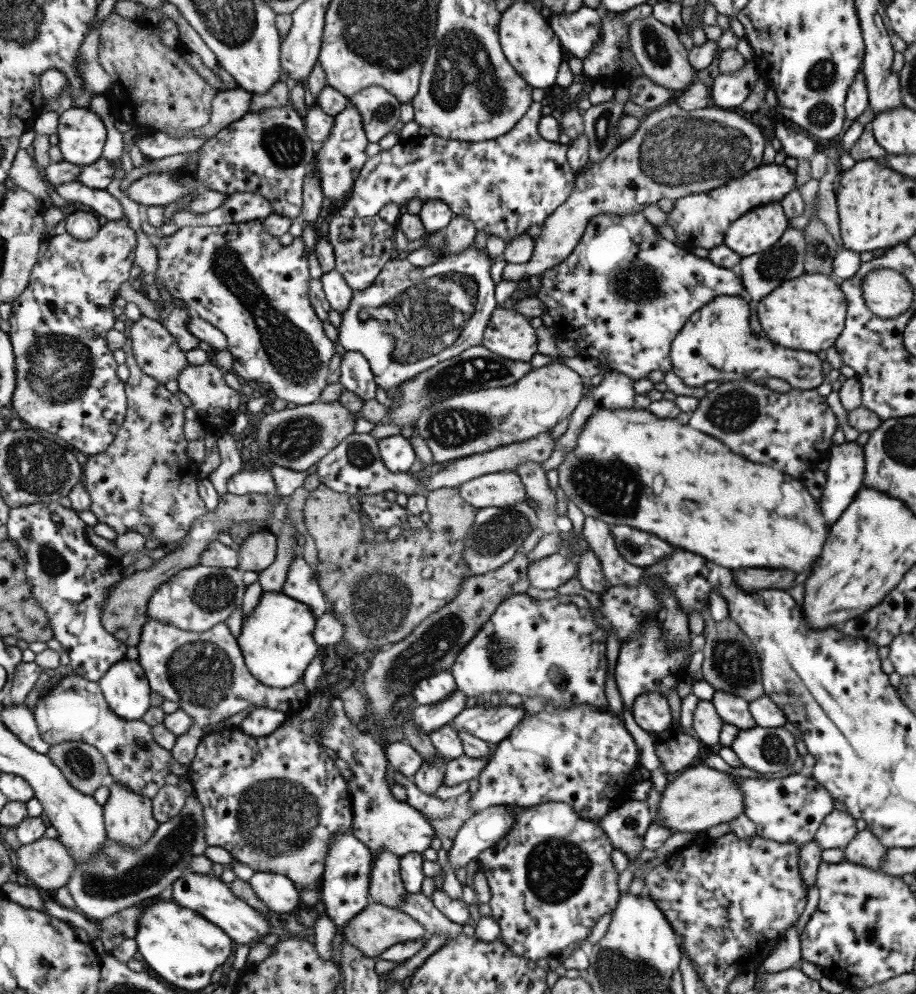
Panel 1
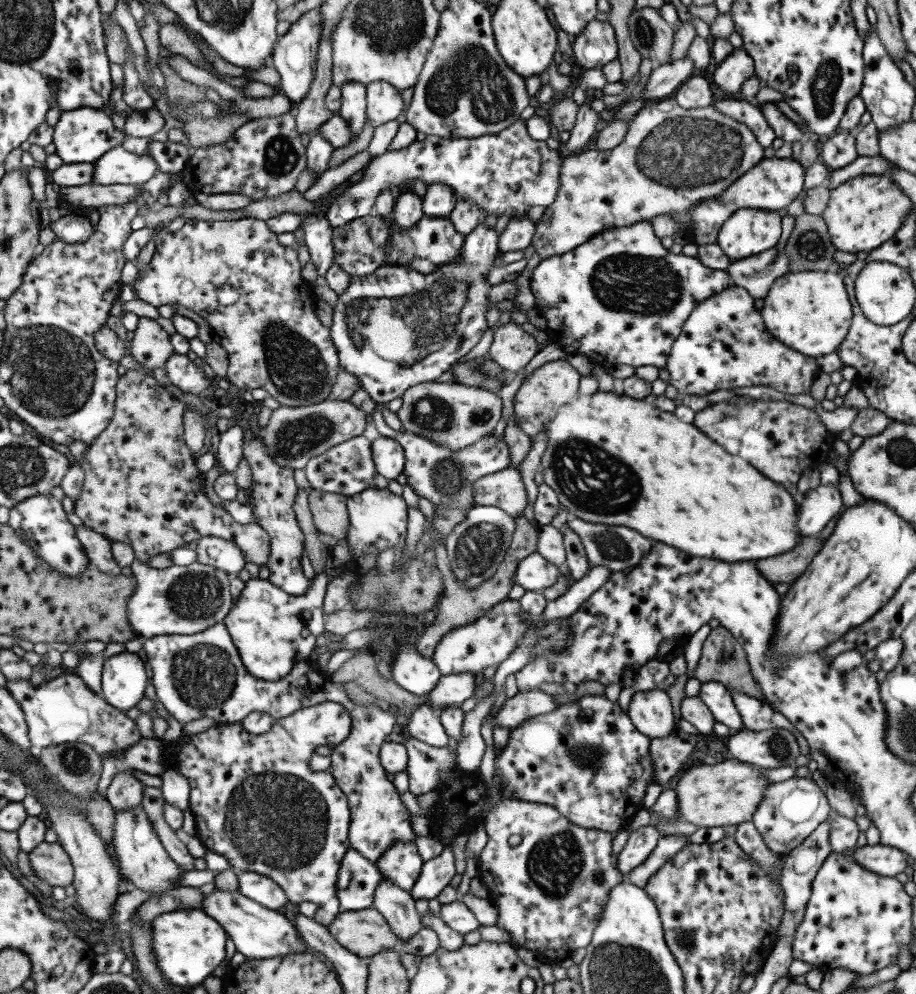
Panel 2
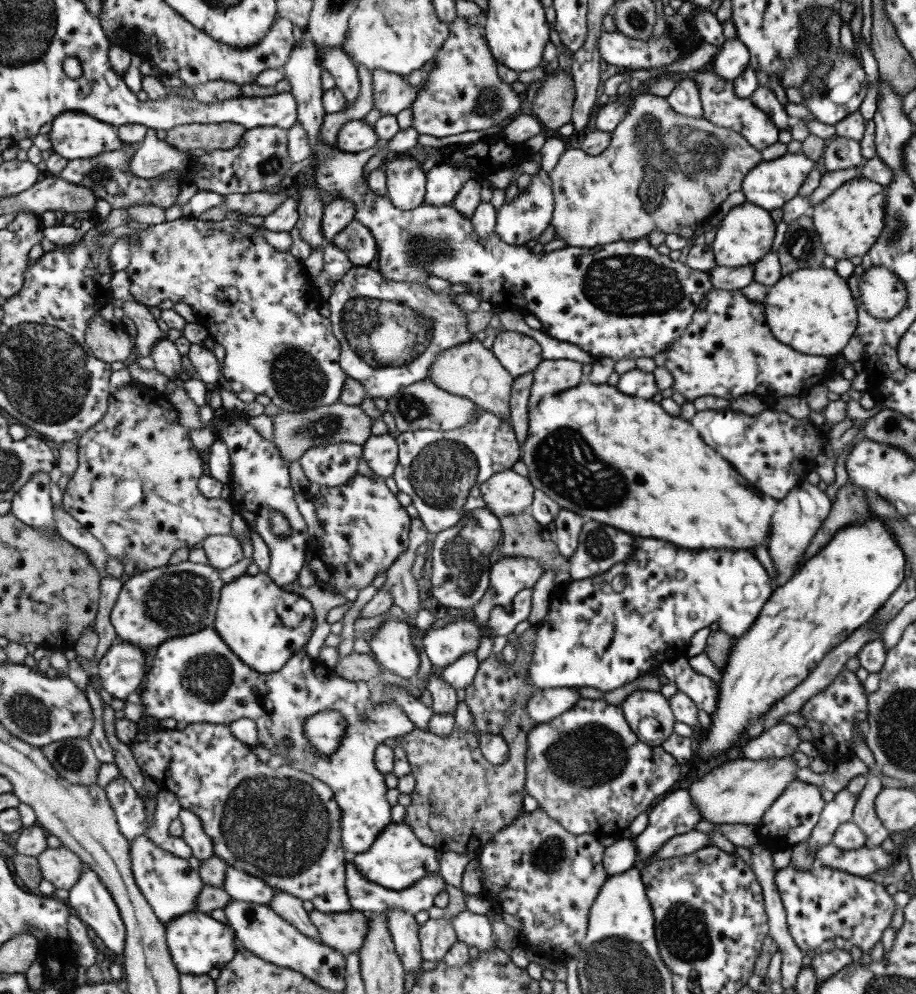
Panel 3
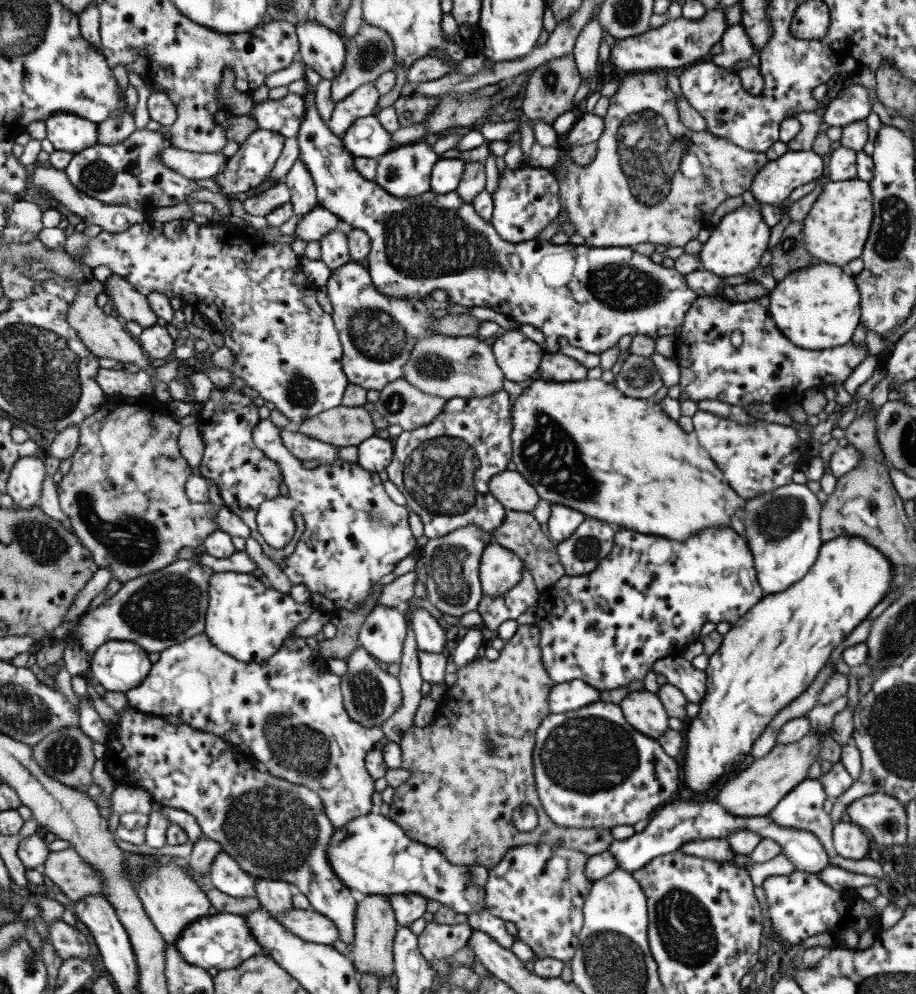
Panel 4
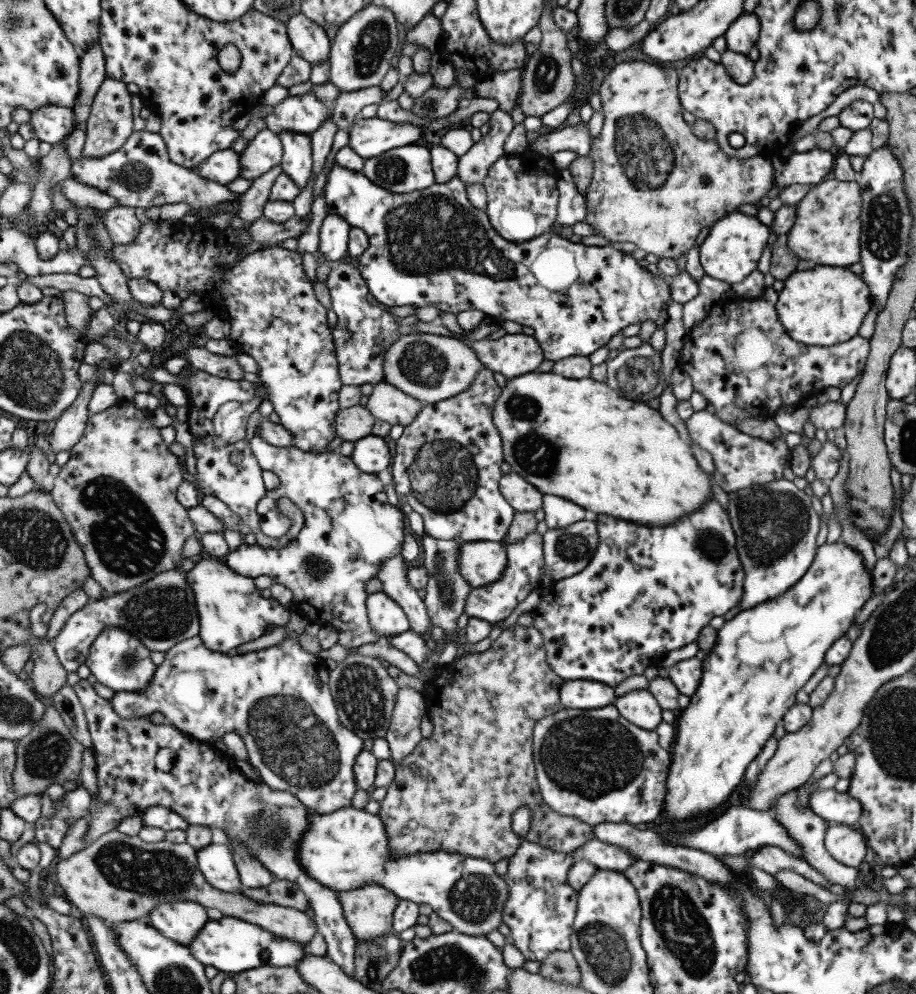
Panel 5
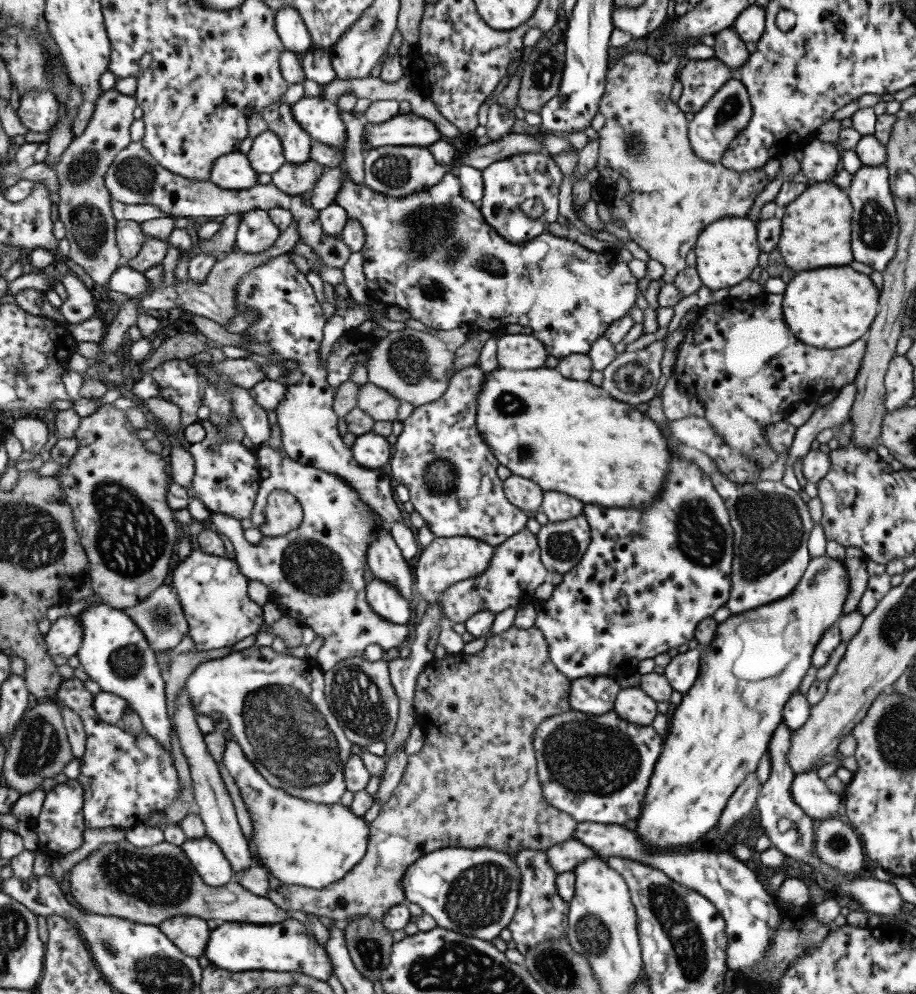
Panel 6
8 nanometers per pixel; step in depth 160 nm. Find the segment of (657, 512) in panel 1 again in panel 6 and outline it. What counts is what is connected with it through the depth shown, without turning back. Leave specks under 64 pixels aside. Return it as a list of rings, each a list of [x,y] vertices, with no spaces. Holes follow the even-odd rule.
[[[543,366],[537,370],[509,370],[504,368],[495,368],[493,372],[484,373],[482,380],[482,389],[476,398],[475,410],[475,429],[479,431],[483,441],[491,450],[491,455],[495,456],[497,463],[505,466],[511,471],[511,475],[516,475],[527,480],[531,480],[535,485],[539,486],[542,492],[557,491],[567,494],[568,497],[577,498],[583,504],[591,503],[605,508],[611,506],[633,506],[633,508],[647,508],[659,494],[659,486],[663,482],[663,476],[667,474],[667,468],[670,469],[671,451],[667,449],[667,439],[663,437],[662,430],[657,428],[657,424],[652,422],[645,412],[641,413],[637,410],[636,405],[625,404],[611,398],[605,390],[599,386],[589,384],[589,382],[577,382],[577,380],[567,380],[563,378],[559,371],[554,368]]]

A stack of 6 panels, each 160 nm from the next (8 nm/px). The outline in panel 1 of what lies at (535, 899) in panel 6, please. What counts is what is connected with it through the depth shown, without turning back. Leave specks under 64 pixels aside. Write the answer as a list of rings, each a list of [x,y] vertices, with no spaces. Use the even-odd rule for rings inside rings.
[[[544,802],[530,807],[511,808],[514,810],[514,823],[509,830],[495,844],[488,846],[485,850],[481,850],[477,860],[478,871],[485,876],[491,894],[488,905],[491,907],[490,918],[499,926],[499,937],[501,942],[513,952],[513,954],[521,956],[533,962],[547,958],[547,956],[555,956],[561,950],[571,947],[573,942],[583,941],[592,930],[599,917],[611,913],[618,902],[619,890],[617,890],[618,872],[615,870],[610,859],[612,844],[607,838],[606,832],[597,824],[583,820],[572,808],[571,805],[564,802]]]

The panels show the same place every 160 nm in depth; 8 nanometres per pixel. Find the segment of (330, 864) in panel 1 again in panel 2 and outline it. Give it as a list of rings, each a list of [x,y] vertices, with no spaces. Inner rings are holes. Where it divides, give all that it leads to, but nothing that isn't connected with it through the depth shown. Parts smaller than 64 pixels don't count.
[[[351,848],[345,851],[337,873],[335,898],[341,911],[372,907],[373,891],[380,874],[373,861],[363,858]]]

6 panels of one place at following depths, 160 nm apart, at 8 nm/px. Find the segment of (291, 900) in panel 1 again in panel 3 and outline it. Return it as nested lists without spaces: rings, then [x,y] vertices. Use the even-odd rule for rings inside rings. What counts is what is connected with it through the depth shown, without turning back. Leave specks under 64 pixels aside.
[[[226,865],[222,890],[233,901],[253,902],[268,907],[275,894],[266,882],[229,865]]]

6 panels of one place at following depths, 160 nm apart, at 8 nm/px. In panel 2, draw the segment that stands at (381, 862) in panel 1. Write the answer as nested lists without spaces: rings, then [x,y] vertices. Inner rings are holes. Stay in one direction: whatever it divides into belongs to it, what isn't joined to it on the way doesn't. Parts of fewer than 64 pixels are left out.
[[[382,876],[373,891],[372,908],[381,914],[389,925],[391,933],[397,937],[398,944],[405,943],[422,928],[409,892]]]

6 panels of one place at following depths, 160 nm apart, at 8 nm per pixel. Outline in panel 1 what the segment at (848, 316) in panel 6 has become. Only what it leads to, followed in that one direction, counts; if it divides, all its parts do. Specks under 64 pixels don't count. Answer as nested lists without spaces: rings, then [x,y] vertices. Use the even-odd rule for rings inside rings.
[[[803,273],[783,281],[757,302],[756,313],[762,333],[773,344],[791,350],[817,353],[826,350],[839,336],[846,317],[846,298],[830,275]]]

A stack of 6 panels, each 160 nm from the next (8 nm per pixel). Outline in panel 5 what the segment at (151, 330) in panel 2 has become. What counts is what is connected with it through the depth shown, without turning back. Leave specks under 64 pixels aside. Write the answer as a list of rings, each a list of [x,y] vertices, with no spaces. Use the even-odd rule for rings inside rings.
[[[87,207],[81,214],[78,214],[78,223],[74,226],[76,232],[76,244],[74,248],[80,248],[84,257],[90,260],[90,264],[95,267],[97,280],[102,284],[105,292],[108,292],[115,302],[126,304],[129,309],[135,310],[149,321],[163,323],[164,320],[174,320],[173,311],[164,308],[162,305],[142,306],[142,303],[136,302],[135,297],[130,294],[129,278],[124,273],[121,265],[113,258],[112,250],[116,242],[112,239],[107,224],[99,218],[99,212],[96,208]]]

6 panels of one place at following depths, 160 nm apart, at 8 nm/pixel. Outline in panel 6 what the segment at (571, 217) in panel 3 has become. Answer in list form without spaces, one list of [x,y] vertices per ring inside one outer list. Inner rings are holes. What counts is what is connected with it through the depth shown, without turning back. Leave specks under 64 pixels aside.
[[[627,53],[613,64],[613,68],[607,70],[604,91],[598,106],[598,111],[604,116],[604,125],[602,129],[597,132],[599,141],[595,170],[598,172],[598,179],[594,187],[599,191],[601,200],[608,206],[608,212],[612,221],[627,230],[630,240],[633,241],[634,245],[637,244],[639,248],[642,248],[648,254],[648,258],[656,260],[663,265],[665,272],[659,278],[661,283],[671,283],[675,274],[683,270],[683,267],[686,266],[685,254],[687,254],[691,248],[694,248],[694,242],[698,234],[708,224],[724,217],[746,217],[749,208],[751,208],[750,206],[752,205],[753,199],[758,196],[768,183],[763,167],[754,168],[753,170],[744,170],[743,172],[735,172],[734,170],[729,170],[719,162],[705,162],[693,154],[687,138],[686,124],[688,121],[683,115],[684,112],[679,110],[678,106],[669,99],[669,91],[671,90],[671,86],[677,82],[678,76],[679,73],[677,72],[675,59],[663,64],[662,62],[656,62],[652,57],[643,53]]]

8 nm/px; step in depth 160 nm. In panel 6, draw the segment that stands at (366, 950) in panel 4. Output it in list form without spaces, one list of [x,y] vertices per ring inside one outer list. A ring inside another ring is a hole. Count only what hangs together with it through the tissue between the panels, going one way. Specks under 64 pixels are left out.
[[[511,625],[507,630],[498,634],[489,634],[483,648],[472,655],[466,653],[456,653],[455,655],[446,654],[442,658],[432,658],[421,672],[415,678],[415,693],[412,698],[412,708],[414,708],[414,724],[421,728],[421,732],[425,734],[423,745],[420,750],[407,757],[401,778],[393,789],[391,796],[380,806],[379,814],[368,823],[368,839],[364,856],[361,860],[349,869],[342,879],[324,886],[323,889],[307,889],[303,886],[295,886],[281,884],[281,888],[277,891],[267,891],[267,900],[279,909],[301,911],[305,914],[323,916],[331,919],[333,922],[340,924],[349,922],[353,918],[366,918],[372,922],[381,923],[383,914],[387,910],[401,905],[405,901],[405,895],[402,892],[402,876],[407,867],[415,862],[420,856],[439,850],[442,848],[465,848],[478,849],[479,847],[489,847],[496,851],[511,852],[521,846],[521,848],[531,850],[545,850],[554,844],[565,842],[572,838],[575,822],[568,814],[562,813],[560,810],[553,808],[542,795],[541,785],[536,775],[536,758],[532,747],[533,733],[536,726],[550,716],[561,714],[570,710],[568,703],[570,681],[564,677],[550,661],[547,652],[547,643],[541,631],[534,626],[530,626],[525,630],[515,628]]]

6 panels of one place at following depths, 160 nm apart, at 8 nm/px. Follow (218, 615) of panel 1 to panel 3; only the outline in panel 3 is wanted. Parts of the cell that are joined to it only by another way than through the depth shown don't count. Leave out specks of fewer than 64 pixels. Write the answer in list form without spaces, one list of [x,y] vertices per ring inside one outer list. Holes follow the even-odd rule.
[[[185,561],[144,570],[124,583],[111,611],[111,622],[121,640],[133,643],[146,653],[168,638],[190,635],[211,627],[223,585],[217,571],[209,565]]]

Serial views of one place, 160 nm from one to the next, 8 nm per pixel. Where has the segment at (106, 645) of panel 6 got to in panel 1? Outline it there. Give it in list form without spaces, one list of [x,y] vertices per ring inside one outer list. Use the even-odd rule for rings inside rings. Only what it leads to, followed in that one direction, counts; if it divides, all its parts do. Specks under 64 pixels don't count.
[[[125,657],[98,682],[107,703],[124,719],[139,720],[150,705],[150,688],[142,666]]]

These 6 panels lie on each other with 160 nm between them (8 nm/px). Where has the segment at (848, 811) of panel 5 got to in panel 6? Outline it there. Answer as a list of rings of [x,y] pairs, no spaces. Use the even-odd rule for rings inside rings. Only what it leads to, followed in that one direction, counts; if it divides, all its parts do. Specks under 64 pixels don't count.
[[[812,769],[793,775],[789,794],[794,803],[813,819],[842,816],[841,795],[831,794]]]

